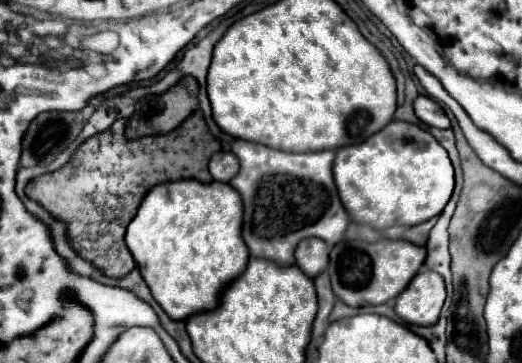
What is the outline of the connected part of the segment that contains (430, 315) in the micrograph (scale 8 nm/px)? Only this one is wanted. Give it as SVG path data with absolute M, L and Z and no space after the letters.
M420 271L396 297L396 313L412 325L434 325L444 303L444 279L434 271Z

